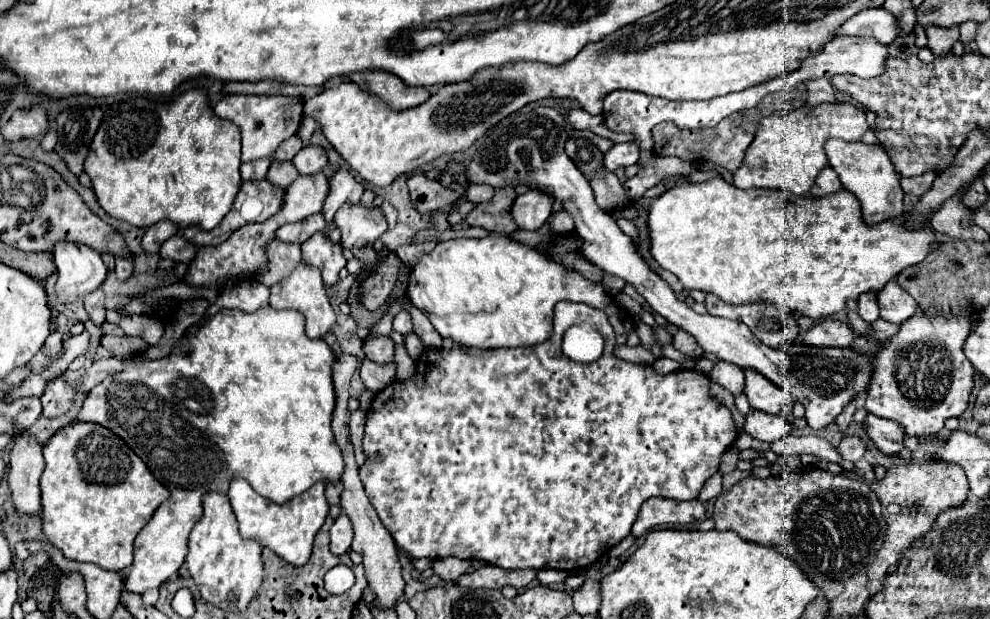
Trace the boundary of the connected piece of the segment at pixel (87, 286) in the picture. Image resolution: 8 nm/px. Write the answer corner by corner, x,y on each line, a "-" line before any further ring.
57,243
53,251
57,265
57,299
67,303
81,299
95,289
99,289
107,277
107,269
101,261
101,253
85,245
75,243

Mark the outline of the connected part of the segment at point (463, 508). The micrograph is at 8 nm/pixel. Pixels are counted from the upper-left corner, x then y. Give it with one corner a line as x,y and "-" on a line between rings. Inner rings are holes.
561,301
557,303
555,307
555,319
553,319
553,335
545,341
545,343
539,343
535,347
517,347
517,349
461,349
461,347
453,347
451,351
443,351
443,349
431,349
431,351
425,351
419,359
417,359
417,373
411,381
407,383
399,383
399,381
393,381
389,387
385,387
381,393
377,393
375,401
371,403
371,409
367,413
367,421
365,421
365,437
363,437
363,453
367,455
367,461
359,467
359,475
361,475
361,481
363,481
363,487
365,487
365,493
369,497
369,501
373,503
379,519
383,521
383,525
389,529
389,533
393,535
395,543
399,549
403,549
407,555
411,555
413,559
421,559
421,557
429,557
429,559
439,559
439,557
459,557
459,559
479,559
479,561
485,561
485,563
491,563
491,565
497,565
497,567
503,567
503,569
563,569
563,571
579,571
581,567
587,567
587,565
593,565
597,563
611,547
615,547
619,541
623,541
629,531
631,531
631,525
635,523
637,519
637,513
641,509
641,505
651,499
651,497
667,497
667,499
675,499
675,501
691,501
691,499
697,499
699,491
703,489
705,481
717,473
719,469
719,459
721,455
731,447
731,443
737,439
737,431
735,431
735,423
731,419
731,413
719,405
713,397
709,397
709,379
703,375
703,373
697,373
697,371
689,371
689,369
679,369
675,373
669,373
669,375
659,375
653,371
647,371
645,365
635,365
635,363
625,363
621,359
617,359
613,355
613,345
615,345
615,333
613,333
613,327
607,319
607,315
601,311
601,309
595,309
591,305
585,305
585,303
571,303
571,301
-
579,323
591,323
591,327
595,331
601,333
601,337
605,339
605,353
603,357
599,357
597,361
593,363
577,363
577,361
571,361
567,355
563,355
561,351
561,339
563,339
563,333
573,327
573,325
579,325

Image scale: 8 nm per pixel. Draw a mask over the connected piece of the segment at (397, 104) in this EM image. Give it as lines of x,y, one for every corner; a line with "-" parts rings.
363,71
349,75
353,83
357,83
363,91
379,97
393,111
405,111
419,107
431,97
427,87
407,87
397,79
397,75
389,75
385,71

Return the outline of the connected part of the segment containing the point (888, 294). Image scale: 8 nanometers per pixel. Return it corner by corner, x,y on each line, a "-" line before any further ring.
895,279
883,287
883,291
879,293
879,303
881,303
881,319
891,323
903,323
911,319
917,311
921,311
913,301
913,297
907,295
907,291

